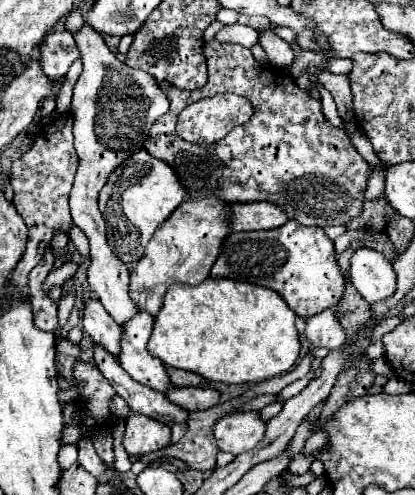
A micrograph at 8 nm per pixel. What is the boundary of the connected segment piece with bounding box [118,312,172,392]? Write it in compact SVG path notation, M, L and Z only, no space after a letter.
M138 312L136 316L132 316L132 320L128 320L128 324L122 324L122 338L120 338L120 356L118 356L118 364L140 384L146 384L158 392L166 392L168 388L172 388L170 380L168 380L168 374L166 374L166 368L160 360L156 360L146 344L150 340L150 334L152 334L152 326L154 326L154 318L146 312Z

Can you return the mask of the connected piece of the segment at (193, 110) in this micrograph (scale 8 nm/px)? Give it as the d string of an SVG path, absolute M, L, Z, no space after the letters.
M216 94L212 98L202 98L202 100L194 102L192 106L186 106L178 116L176 132L188 142L198 142L198 144L208 142L208 144L212 144L212 142L224 138L234 126L248 122L252 114L254 114L252 104L248 104L246 98L242 98L238 94Z

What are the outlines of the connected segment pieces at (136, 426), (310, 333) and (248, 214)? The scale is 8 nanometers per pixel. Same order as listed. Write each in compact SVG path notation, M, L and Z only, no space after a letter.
M130 412L126 418L124 448L132 456L146 456L170 446L170 428L154 418Z
M324 310L318 316L306 318L304 336L310 340L312 346L326 346L330 350L340 348L346 342L346 334L332 310Z
M250 202L250 204L230 204L230 228L242 230L270 230L288 222L284 210L270 202Z

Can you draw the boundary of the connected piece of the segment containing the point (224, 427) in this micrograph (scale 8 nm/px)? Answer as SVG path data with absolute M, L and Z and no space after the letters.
M234 412L220 418L212 434L216 438L218 450L230 454L242 454L252 450L266 432L266 422L262 422L258 412Z

